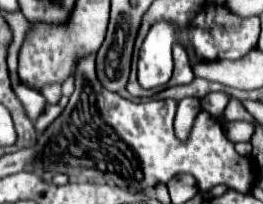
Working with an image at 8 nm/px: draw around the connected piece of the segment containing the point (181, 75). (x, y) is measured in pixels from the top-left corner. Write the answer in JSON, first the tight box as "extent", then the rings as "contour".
{"extent":[168,44,194,86],"contour":[[[174,44],[173,47],[174,70],[172,78],[168,80],[168,86],[178,86],[178,84],[190,84],[194,74],[192,74],[192,64],[188,60],[186,50],[180,44]]]}

